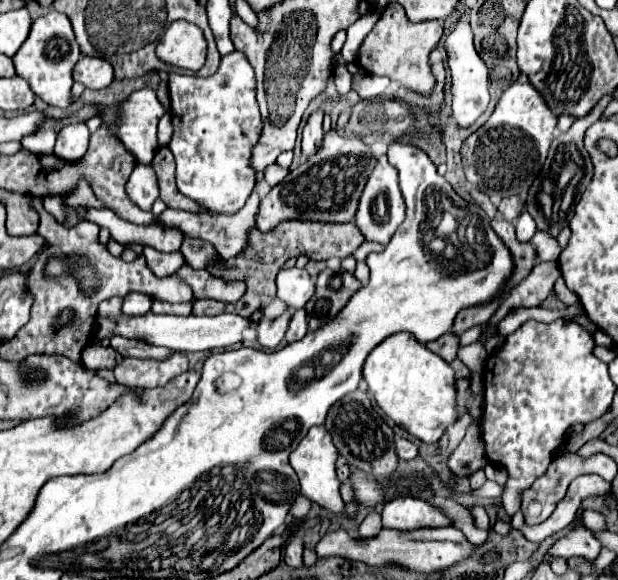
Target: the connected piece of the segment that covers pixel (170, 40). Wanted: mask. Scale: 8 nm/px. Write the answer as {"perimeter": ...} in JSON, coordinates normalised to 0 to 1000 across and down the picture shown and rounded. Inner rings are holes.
{"perimeter":[[[283,34],[254,76],[254,97],[264,107],[312,124],[332,110],[332,93],[335,72],[328,55],[299,34]]]}

